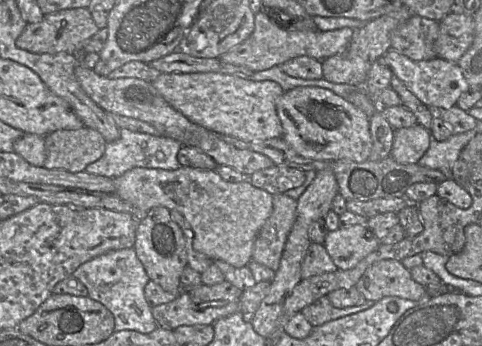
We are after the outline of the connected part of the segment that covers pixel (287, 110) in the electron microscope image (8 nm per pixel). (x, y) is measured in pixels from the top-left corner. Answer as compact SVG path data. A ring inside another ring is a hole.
M314 86L295 87L276 100L276 111L283 128L282 138L300 156L321 161L369 160L372 137L368 116L331 90Z

